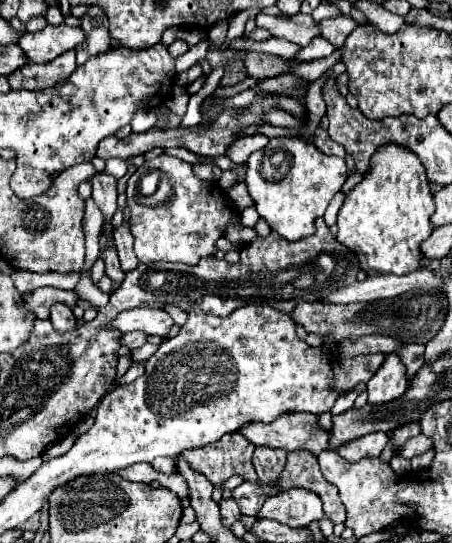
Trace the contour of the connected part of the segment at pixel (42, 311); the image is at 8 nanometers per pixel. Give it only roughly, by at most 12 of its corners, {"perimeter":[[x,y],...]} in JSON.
{"perimeter":[[59,288],[21,294],[23,308],[35,318],[49,318],[51,304],[77,304],[77,294]]}

